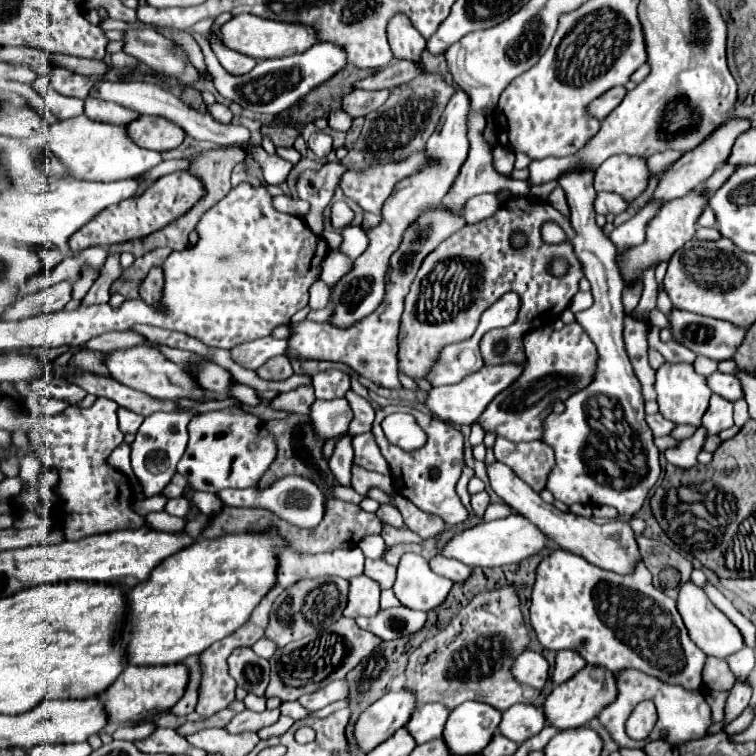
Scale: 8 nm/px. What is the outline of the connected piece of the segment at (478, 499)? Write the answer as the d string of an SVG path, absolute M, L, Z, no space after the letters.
M478 492L478 494L472 496L472 508L474 508L474 514L476 514L476 516L482 518L484 510L488 508L488 504L490 504L490 496L488 496L488 492Z

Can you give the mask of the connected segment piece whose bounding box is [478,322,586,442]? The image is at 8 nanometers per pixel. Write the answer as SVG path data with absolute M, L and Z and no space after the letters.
M578 322L566 324L560 330L530 330L524 336L524 348L528 356L524 374L520 374L512 386L502 390L478 418L484 430L492 430L512 442L542 440L544 418L552 412L552 404L564 402L586 388L586 332Z

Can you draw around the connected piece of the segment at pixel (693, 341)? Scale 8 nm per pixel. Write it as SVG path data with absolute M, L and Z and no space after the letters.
M676 308L668 318L676 342L684 344L694 354L708 356L716 362L730 360L744 340L744 334L748 332L748 328L740 328L732 322L706 318Z

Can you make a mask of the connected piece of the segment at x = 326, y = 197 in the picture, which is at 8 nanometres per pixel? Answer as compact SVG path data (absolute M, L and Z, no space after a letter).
M340 162L324 164L320 170L304 170L296 178L296 192L300 200L310 202L308 210L308 226L314 234L322 234L324 230L324 210L330 206L334 190L340 184L342 174L348 168Z

